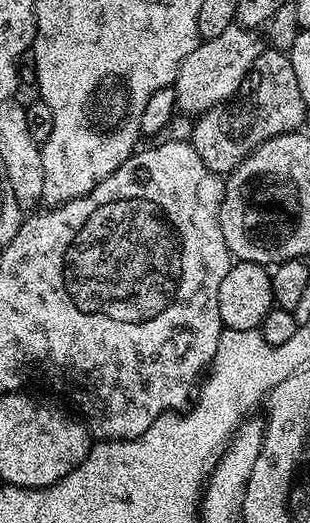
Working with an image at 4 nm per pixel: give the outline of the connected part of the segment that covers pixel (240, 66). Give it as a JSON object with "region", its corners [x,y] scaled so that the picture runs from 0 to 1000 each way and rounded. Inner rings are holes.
{"region":[[[745,46],[732,57],[716,57],[687,69],[642,78],[639,88],[610,103],[581,122],[581,138],[568,145],[558,161],[561,182],[574,193],[571,208],[600,218],[648,222],[658,212],[677,210],[690,203],[713,203],[732,187],[748,185],[755,178],[781,166],[781,151],[813,130],[813,122],[845,105],[848,82],[832,82],[832,73],[816,55],[765,46]]]}

